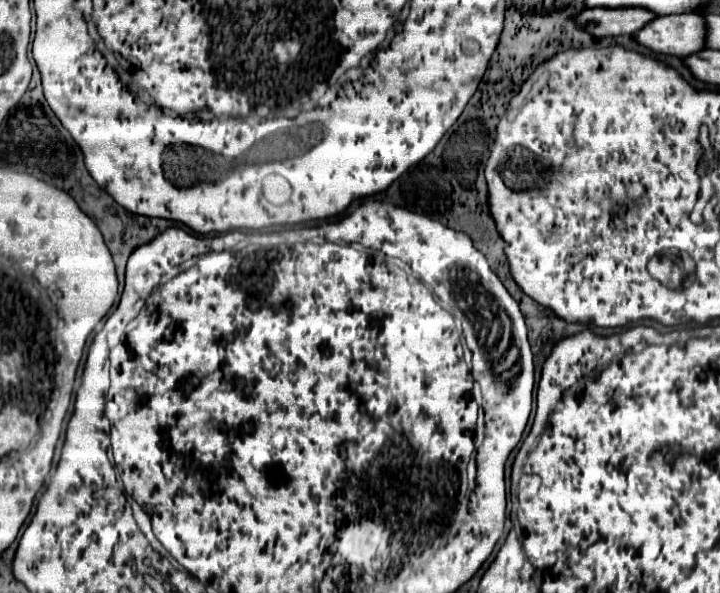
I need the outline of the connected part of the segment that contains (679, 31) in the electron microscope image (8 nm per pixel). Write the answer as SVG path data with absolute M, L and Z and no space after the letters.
M692 13L656 17L634 39L652 53L686 57L704 49L704 17Z

